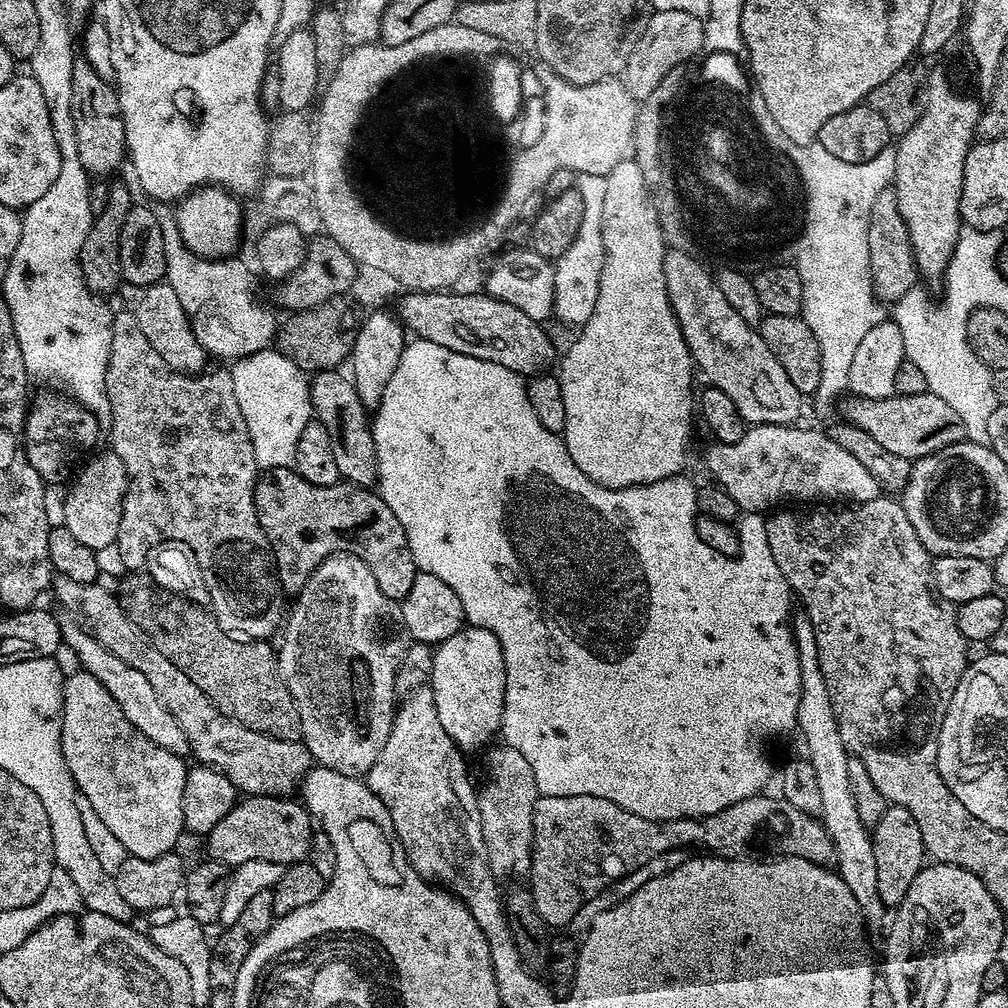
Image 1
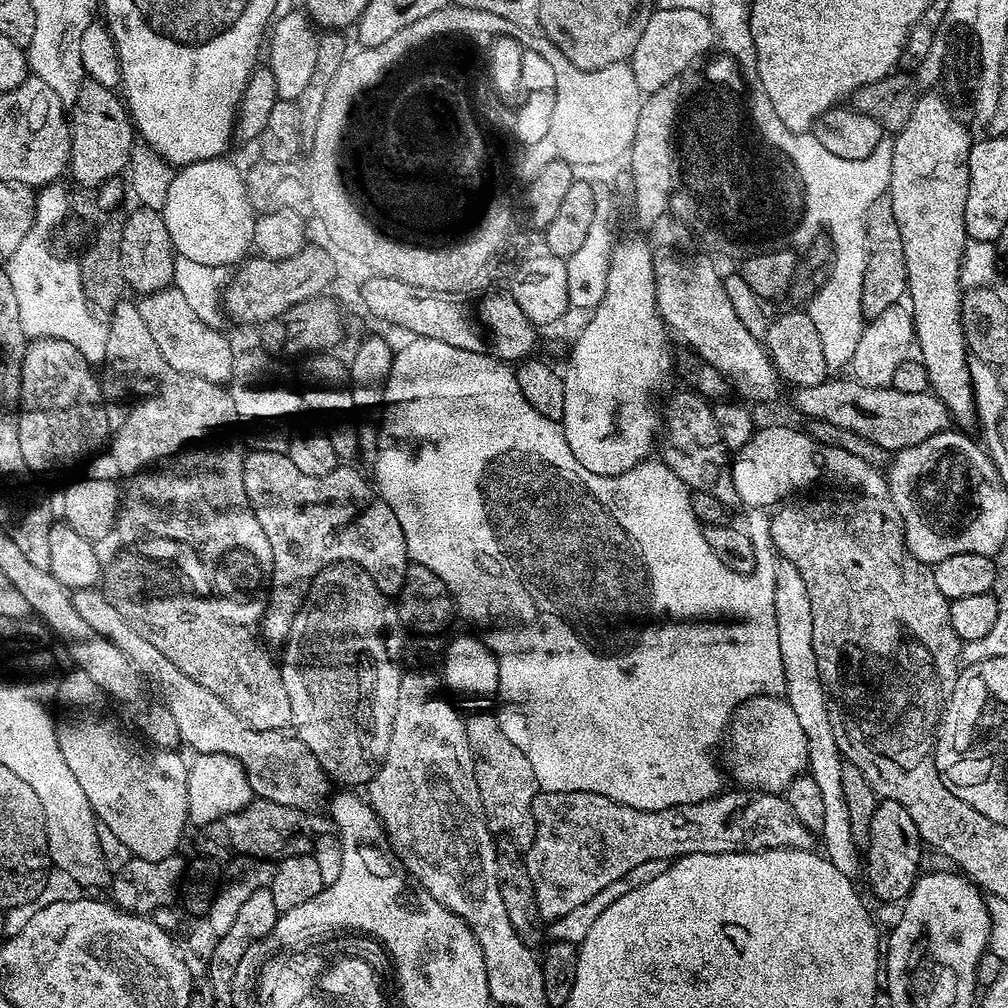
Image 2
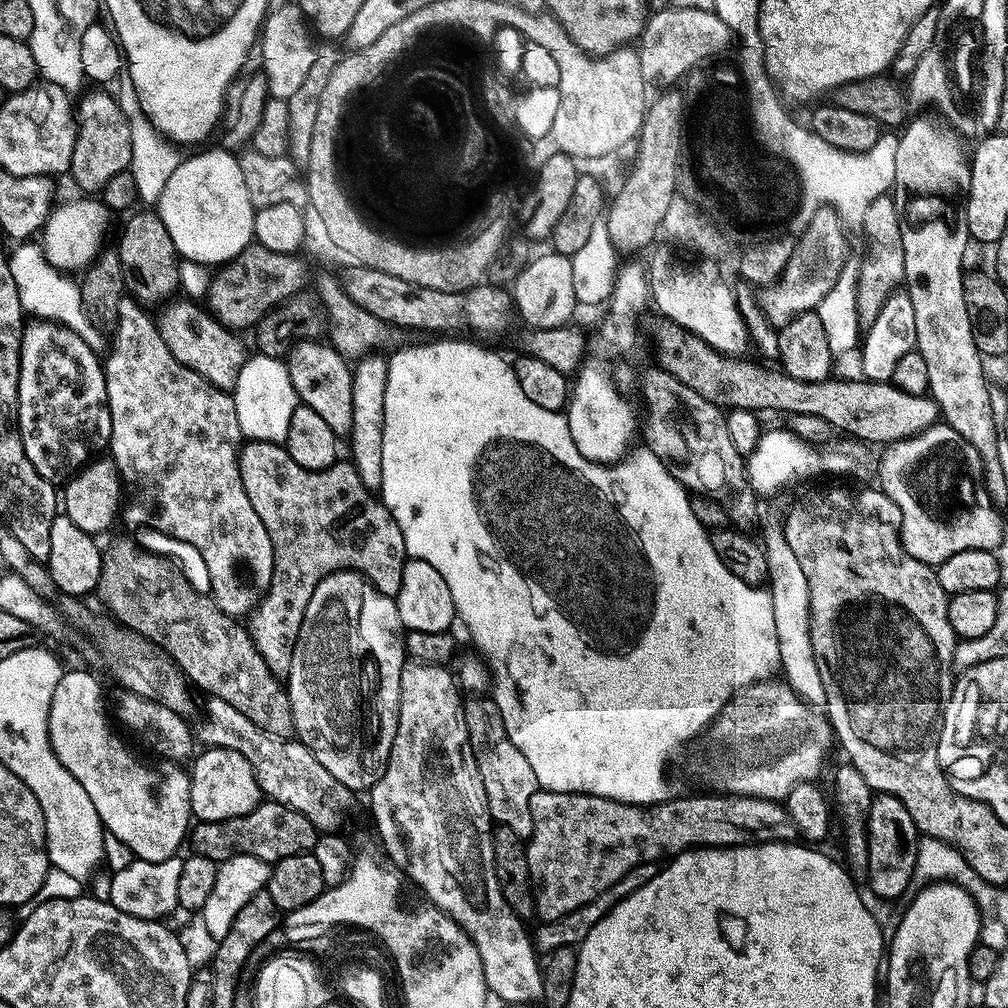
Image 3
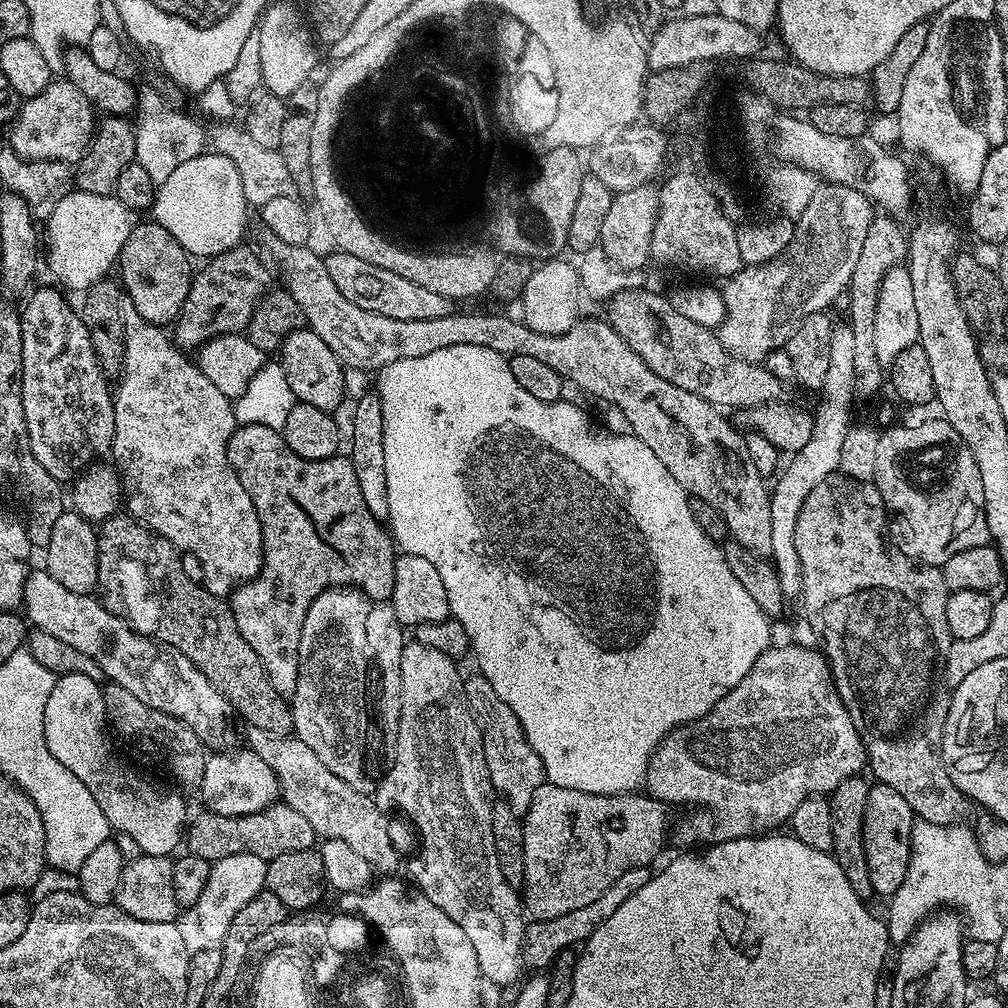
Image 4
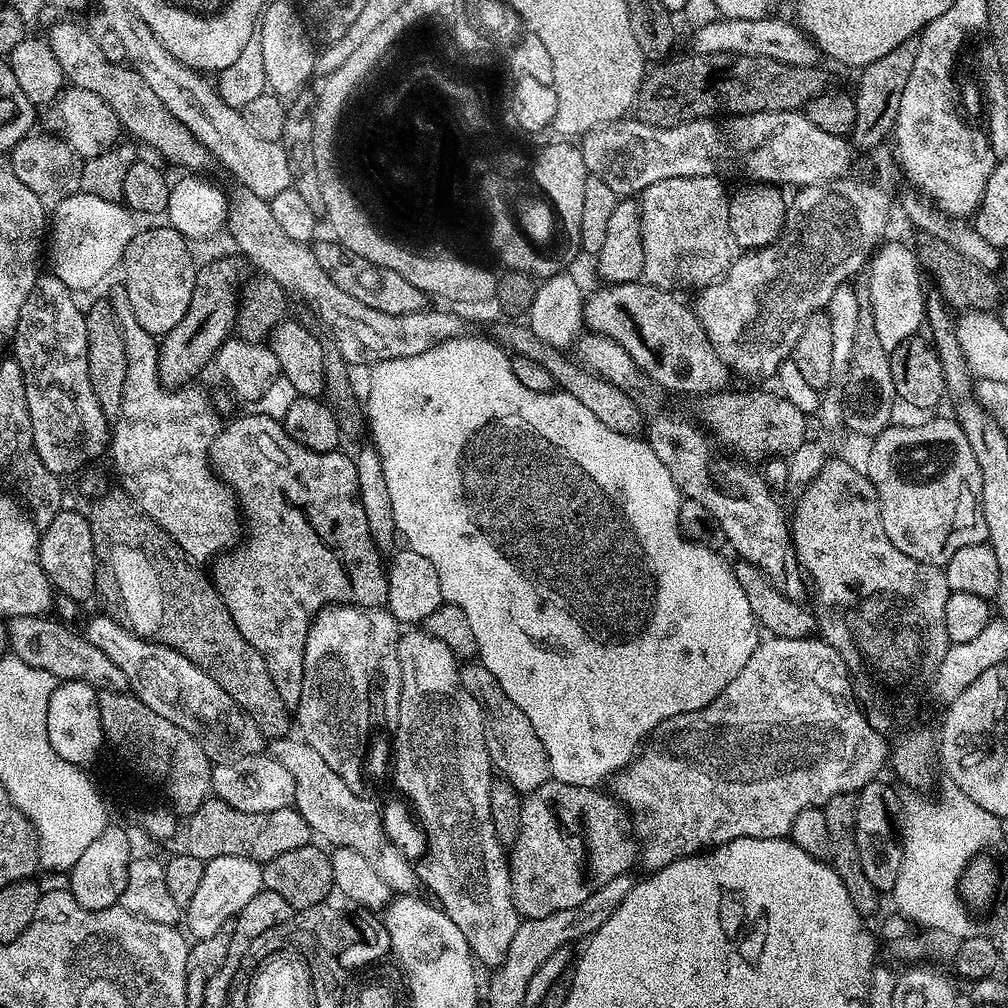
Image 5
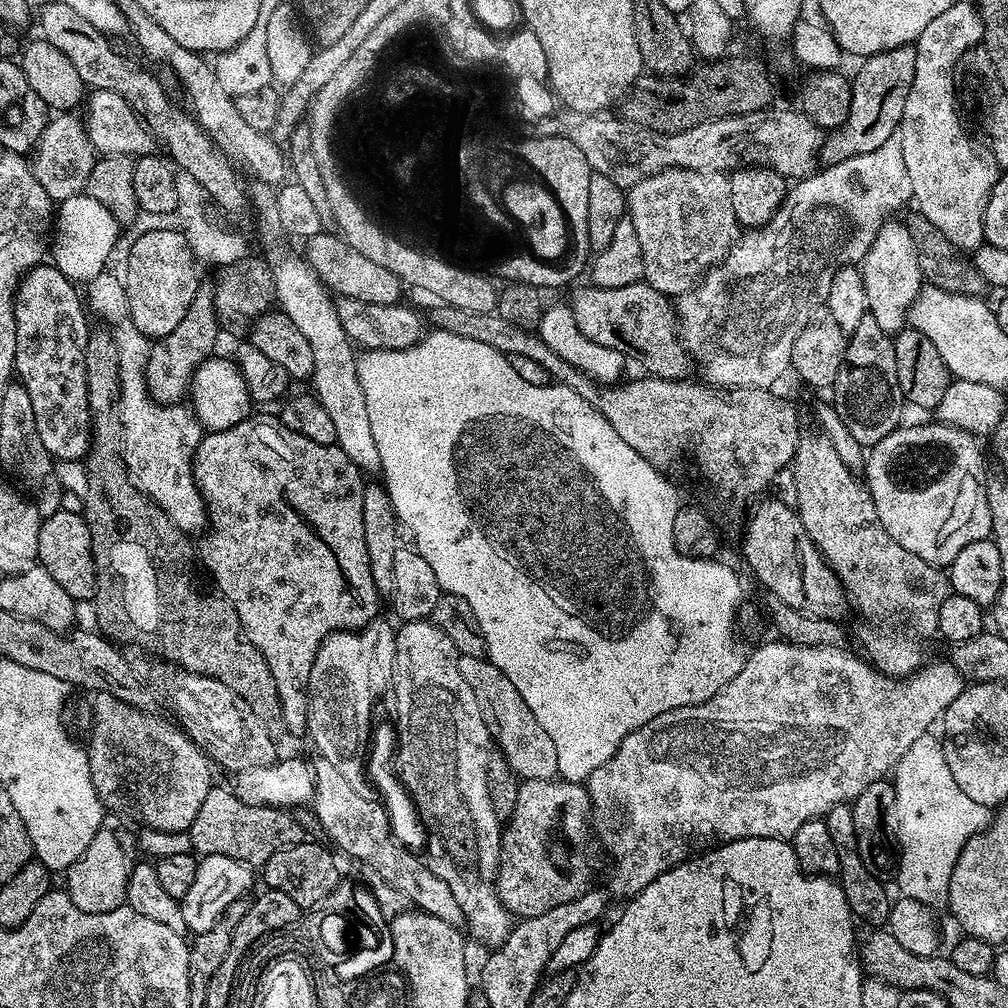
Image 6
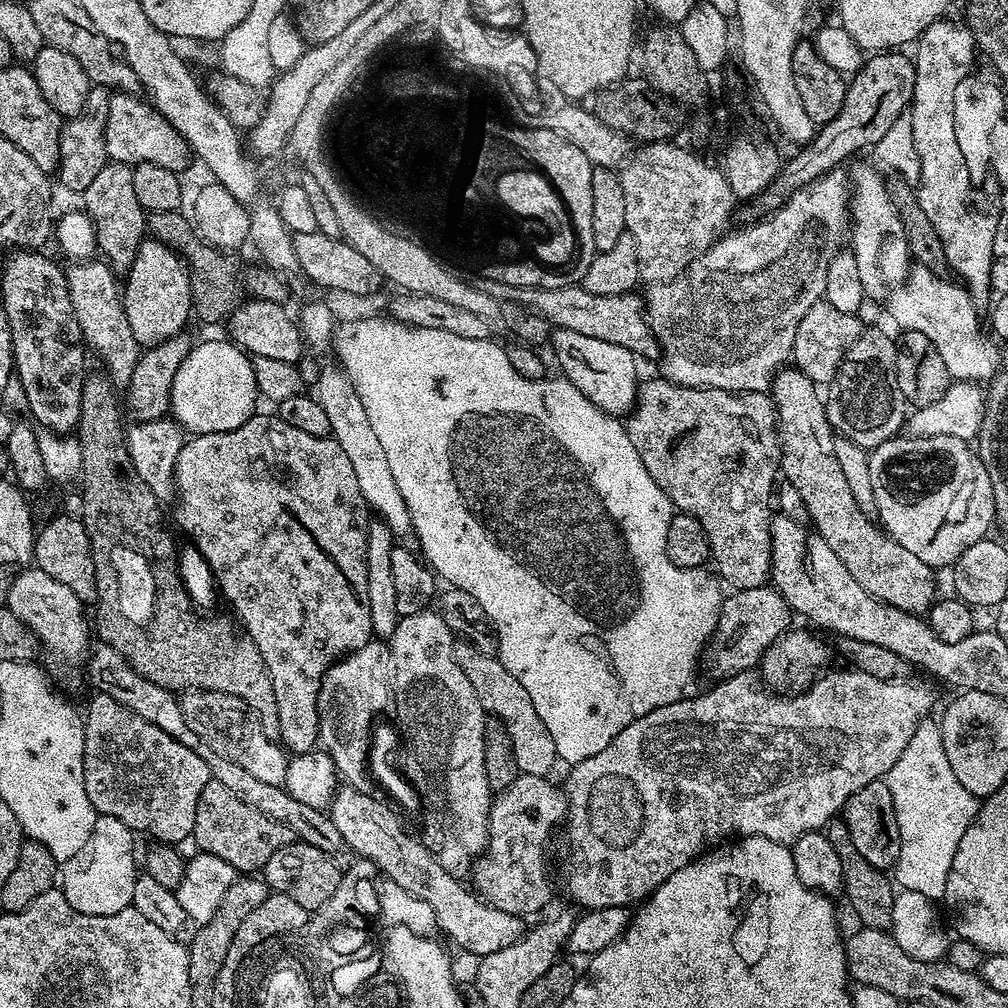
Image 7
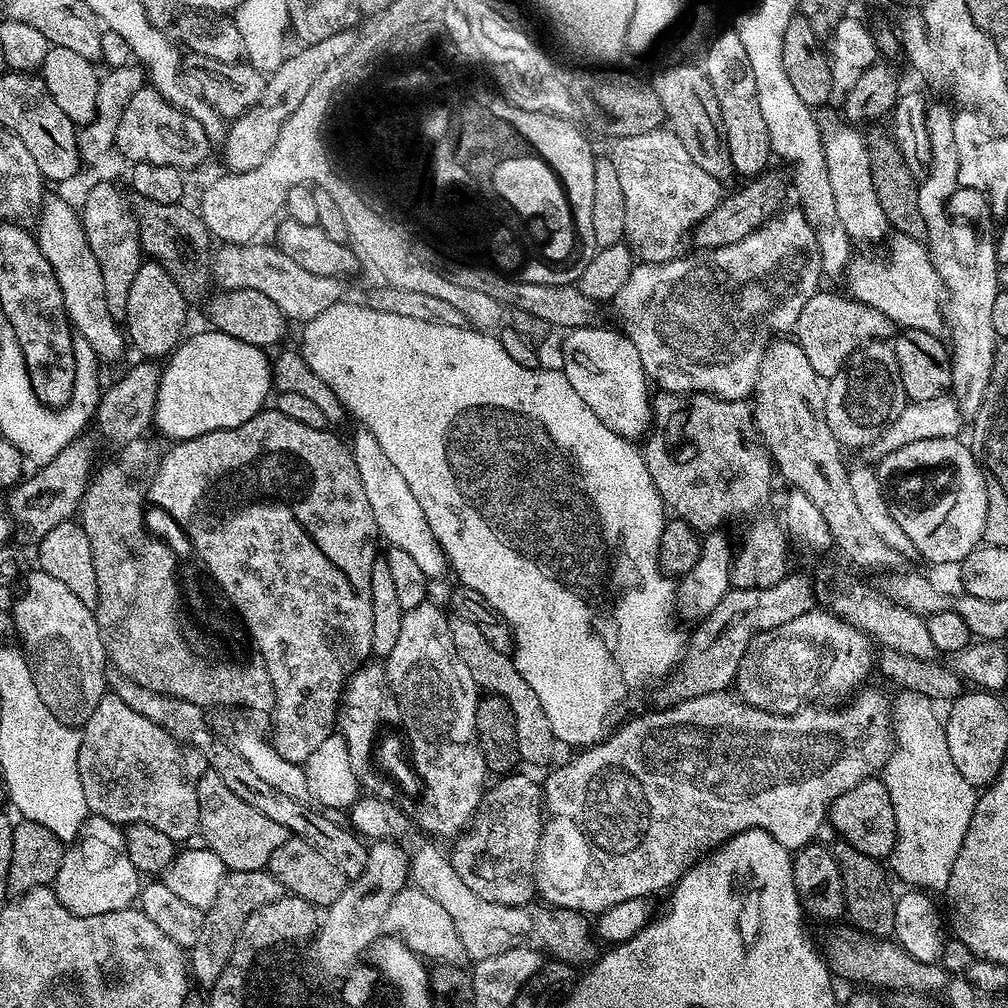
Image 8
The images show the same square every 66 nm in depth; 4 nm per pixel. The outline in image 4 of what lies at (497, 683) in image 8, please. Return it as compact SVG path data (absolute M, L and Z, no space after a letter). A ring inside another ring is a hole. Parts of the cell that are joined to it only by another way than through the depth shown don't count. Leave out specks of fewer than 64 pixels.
M473 674L464 680L464 696L468 700L468 709L476 718L476 724L480 727L482 742L484 743L484 757L486 758L486 770L490 774L490 782L493 789L502 795L503 803L510 805L517 814L528 811L534 794L546 783L544 767L538 754L530 746L530 742L524 737L522 726L510 706L498 698L494 686L486 682L486 678L479 674Z

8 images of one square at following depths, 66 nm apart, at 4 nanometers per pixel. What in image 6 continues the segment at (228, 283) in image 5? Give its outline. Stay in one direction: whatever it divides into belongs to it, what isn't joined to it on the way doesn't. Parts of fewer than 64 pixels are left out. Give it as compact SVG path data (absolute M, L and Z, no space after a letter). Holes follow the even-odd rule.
M201 286L198 294L186 310L186 318L178 322L178 327L170 330L161 340L152 344L146 362L146 386L152 400L159 404L179 404L189 395L192 375L196 368L213 355L216 335L221 335L220 321L216 318L216 307L212 297L212 288Z

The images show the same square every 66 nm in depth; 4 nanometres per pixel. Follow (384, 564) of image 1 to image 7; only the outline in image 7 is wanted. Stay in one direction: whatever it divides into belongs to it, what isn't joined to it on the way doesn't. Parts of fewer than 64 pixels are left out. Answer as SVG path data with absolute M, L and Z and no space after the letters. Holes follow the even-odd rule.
M253 414L245 424L238 426L238 430L202 434L185 439L176 463L175 491L178 493L178 500L180 496L176 520L180 523L181 530L196 543L197 550L204 555L221 594L232 603L231 611L235 619L252 639L254 646L258 646L258 654L262 654L262 662L266 662L266 670L274 686L274 698L278 702L279 739L289 753L299 754L311 752L317 747L320 735L320 686L328 674L328 669L337 660L347 656L349 652L357 652L373 639L370 601L366 599L366 534L370 509L366 498L362 498L362 490L358 487L358 478L354 474L352 464L346 458L342 446L338 446L338 442L332 439L331 435L306 434L303 430L282 422L275 414L260 415Z

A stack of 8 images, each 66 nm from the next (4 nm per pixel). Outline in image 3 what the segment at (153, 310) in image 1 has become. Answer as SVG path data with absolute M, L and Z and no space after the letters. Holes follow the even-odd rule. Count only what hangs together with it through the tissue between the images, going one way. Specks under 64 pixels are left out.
M188 298L180 299L169 303L163 309L165 312L158 316L162 342L170 346L170 354L174 354L174 358L178 358L182 366L194 370L203 380L209 380L215 388L232 390L238 382L239 371L246 359L243 342L236 337L239 335L233 329L224 327L199 303Z

